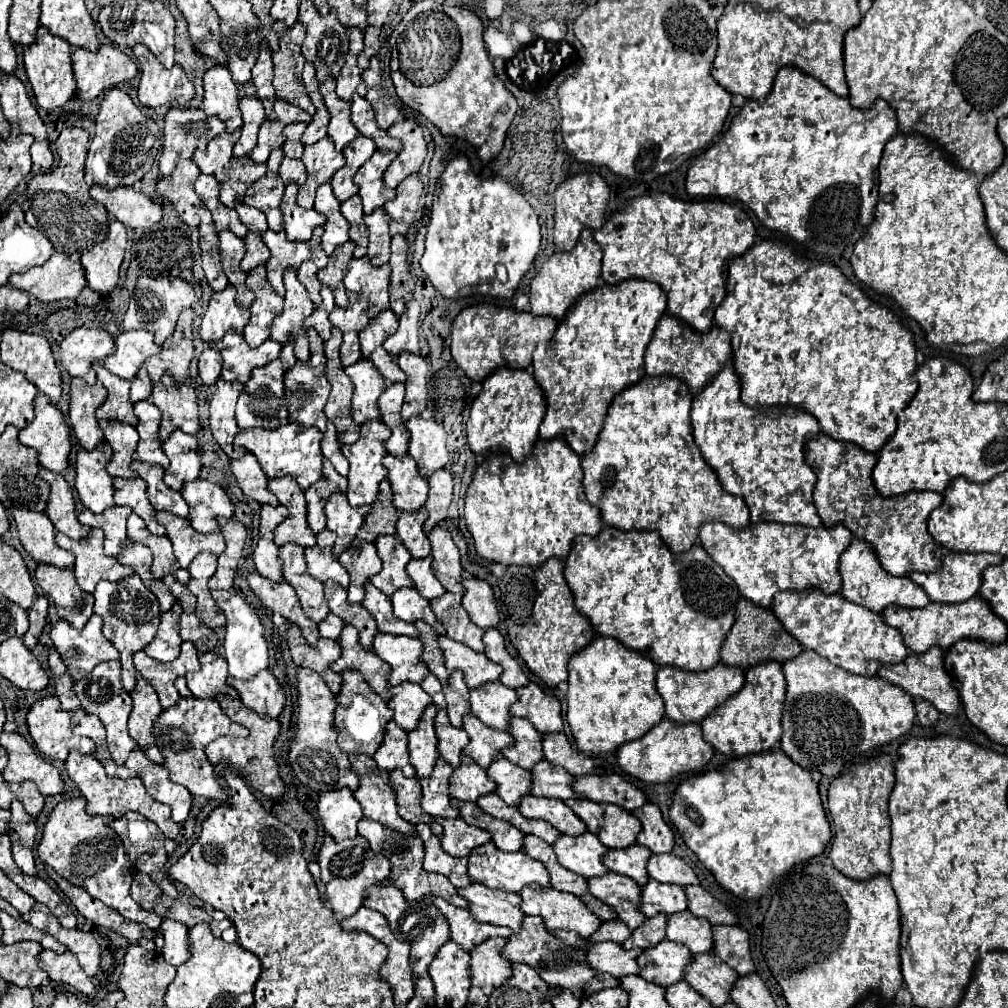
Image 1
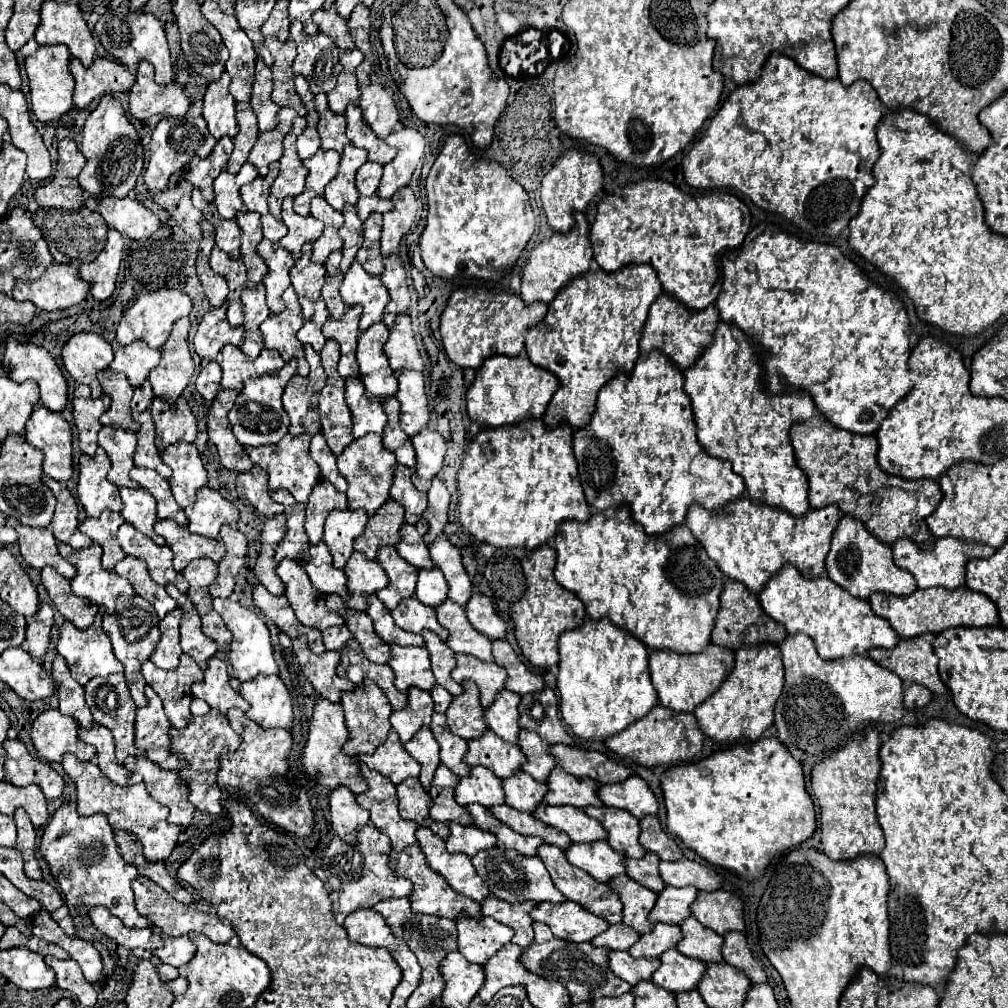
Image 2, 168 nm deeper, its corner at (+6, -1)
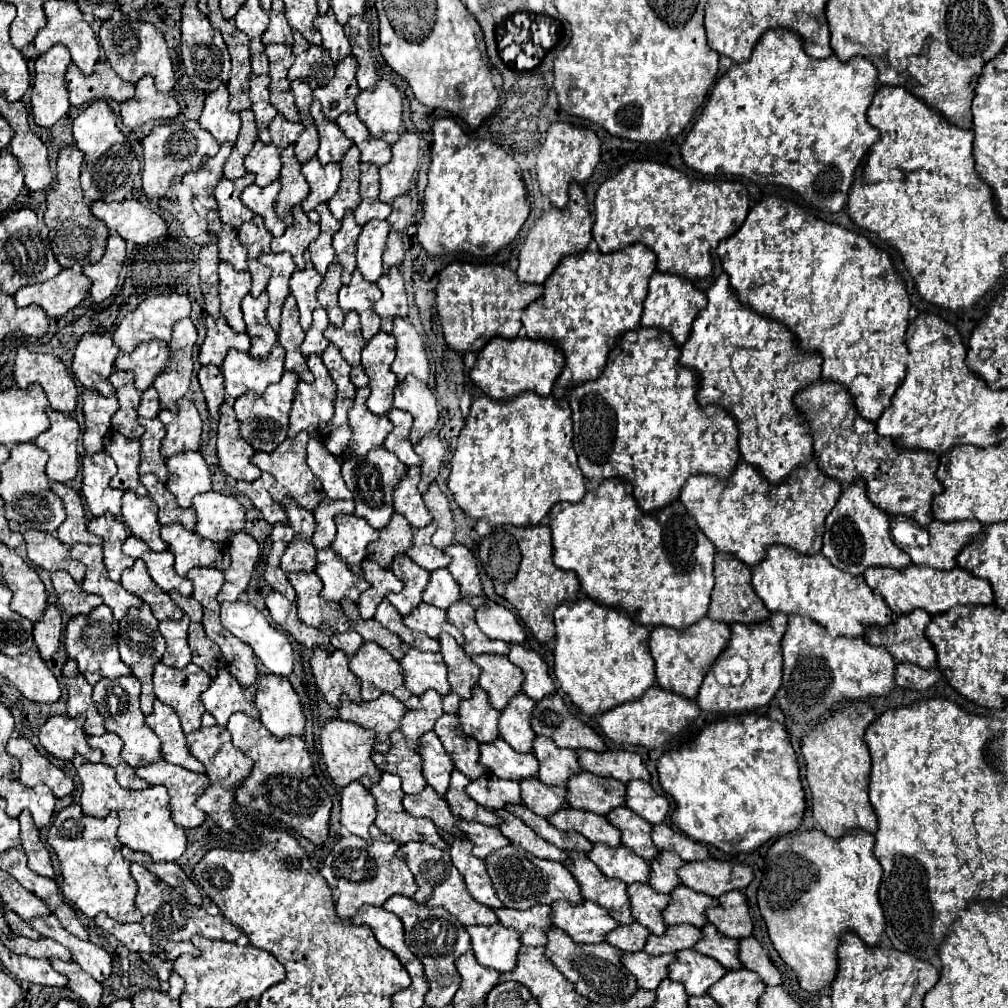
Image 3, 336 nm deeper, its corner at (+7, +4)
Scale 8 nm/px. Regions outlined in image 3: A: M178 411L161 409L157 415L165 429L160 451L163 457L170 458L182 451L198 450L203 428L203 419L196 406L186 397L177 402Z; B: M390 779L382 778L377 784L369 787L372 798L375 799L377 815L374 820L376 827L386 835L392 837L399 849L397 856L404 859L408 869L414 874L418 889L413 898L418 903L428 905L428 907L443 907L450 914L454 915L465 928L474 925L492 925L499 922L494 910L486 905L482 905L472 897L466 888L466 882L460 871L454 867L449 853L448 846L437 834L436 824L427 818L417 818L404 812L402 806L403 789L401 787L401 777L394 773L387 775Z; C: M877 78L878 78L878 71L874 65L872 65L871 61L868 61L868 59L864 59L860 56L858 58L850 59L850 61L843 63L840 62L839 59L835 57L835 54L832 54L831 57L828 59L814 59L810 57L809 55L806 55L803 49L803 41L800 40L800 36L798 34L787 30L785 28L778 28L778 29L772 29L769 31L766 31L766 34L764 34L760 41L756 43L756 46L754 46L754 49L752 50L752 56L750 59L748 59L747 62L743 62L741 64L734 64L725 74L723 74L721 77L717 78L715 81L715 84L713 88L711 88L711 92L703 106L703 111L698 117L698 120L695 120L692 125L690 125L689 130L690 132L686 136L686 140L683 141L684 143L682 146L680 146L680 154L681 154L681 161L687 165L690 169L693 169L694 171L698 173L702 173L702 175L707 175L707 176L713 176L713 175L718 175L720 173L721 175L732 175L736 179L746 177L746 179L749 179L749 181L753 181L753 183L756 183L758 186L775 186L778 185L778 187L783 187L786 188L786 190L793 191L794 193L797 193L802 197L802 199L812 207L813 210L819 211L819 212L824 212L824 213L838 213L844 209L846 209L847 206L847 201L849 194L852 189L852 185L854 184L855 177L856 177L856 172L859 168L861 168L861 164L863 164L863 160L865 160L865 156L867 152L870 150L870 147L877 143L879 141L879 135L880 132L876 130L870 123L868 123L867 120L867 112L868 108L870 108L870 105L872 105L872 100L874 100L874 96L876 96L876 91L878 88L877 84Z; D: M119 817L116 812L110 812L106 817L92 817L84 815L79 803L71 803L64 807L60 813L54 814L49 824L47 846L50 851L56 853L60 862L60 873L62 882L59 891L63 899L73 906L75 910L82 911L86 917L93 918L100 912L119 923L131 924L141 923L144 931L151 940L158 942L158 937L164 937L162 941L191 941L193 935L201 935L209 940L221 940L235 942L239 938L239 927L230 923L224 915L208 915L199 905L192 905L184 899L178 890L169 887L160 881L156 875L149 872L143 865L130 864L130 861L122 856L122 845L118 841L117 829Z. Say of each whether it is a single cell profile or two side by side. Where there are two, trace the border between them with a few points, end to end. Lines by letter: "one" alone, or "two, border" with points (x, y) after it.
A: one
B: two, border (399, 846), (411, 840), (419, 840), (446, 850)
C: one
D: two, border (131, 864), (130, 874), (137, 885), (134, 906), (142, 916), (141, 921)

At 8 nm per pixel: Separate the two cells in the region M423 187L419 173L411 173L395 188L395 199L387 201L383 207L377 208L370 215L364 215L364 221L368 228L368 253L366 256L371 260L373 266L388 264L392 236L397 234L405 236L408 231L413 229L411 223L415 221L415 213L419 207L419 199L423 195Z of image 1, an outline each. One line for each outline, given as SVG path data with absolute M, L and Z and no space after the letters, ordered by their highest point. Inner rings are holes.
M411 173L395 188L395 199L383 205L383 209L391 216L389 222L391 236L397 234L405 236L413 229L411 223L415 221L415 213L419 207L419 199L423 195L423 187L419 173Z
M383 207L377 208L370 215L364 215L364 221L368 228L368 253L366 256L371 260L373 266L388 264L392 240L390 220L391 216Z

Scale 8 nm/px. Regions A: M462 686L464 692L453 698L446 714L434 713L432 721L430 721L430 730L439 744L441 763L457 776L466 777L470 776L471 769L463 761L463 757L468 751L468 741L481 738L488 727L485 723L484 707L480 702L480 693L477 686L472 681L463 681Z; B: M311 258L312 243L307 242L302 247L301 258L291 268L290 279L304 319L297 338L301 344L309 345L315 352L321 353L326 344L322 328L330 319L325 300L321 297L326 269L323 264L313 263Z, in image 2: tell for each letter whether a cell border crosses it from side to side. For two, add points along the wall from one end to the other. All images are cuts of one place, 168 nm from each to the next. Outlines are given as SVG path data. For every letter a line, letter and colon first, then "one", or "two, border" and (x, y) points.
A: two, border (446, 714), (446, 724), (448, 727), (456, 735), (460, 735), (467, 741)
B: two, border (320, 297), (314, 302), (313, 313), (304, 321)

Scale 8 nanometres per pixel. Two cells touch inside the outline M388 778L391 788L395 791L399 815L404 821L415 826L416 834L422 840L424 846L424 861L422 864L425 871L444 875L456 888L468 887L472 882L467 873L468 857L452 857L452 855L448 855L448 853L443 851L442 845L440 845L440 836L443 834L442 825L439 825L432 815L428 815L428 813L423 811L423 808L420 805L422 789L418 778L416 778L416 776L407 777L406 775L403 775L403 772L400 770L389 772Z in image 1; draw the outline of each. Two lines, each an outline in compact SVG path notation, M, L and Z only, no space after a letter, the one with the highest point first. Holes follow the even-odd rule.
M400 770L389 772L388 778L391 788L395 791L397 810L401 818L413 826L425 823L429 825L433 834L441 836L442 825L439 825L432 815L425 813L420 805L422 789L418 778L407 777Z
M425 823L415 825L415 831L424 846L422 864L425 871L444 875L456 888L468 887L472 882L467 873L468 857L452 857L445 853L440 845L440 836L433 834Z

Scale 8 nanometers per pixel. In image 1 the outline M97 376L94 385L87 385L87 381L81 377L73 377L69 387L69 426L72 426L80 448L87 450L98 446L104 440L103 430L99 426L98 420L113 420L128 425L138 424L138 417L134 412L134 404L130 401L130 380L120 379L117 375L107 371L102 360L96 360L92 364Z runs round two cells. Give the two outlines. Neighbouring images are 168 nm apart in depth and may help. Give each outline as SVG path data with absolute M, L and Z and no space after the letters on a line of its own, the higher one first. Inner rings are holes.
M102 360L92 364L100 382L107 391L107 398L96 410L98 420L113 420L128 425L138 424L138 417L134 412L134 404L130 401L130 380L120 379L117 375L107 371Z
M73 377L69 387L69 426L72 426L80 448L87 450L104 440L96 410L107 398L107 391L100 382L87 385L81 377Z

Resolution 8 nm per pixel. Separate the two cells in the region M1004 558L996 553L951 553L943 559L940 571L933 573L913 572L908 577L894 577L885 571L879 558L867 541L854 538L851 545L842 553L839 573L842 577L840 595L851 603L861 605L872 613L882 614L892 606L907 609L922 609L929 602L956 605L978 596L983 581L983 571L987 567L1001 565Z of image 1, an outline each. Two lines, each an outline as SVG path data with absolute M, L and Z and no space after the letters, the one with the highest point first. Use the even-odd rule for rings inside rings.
M858 538L851 540L851 545L842 553L839 573L842 577L840 595L872 613L882 614L885 609L892 606L922 609L930 602L923 587L914 583L911 578L894 577L887 573L869 543Z
M948 552L943 559L940 571L933 573L913 572L913 574L909 574L908 577L911 578L914 583L923 587L930 602L956 605L956 603L964 603L964 601L970 601L973 597L978 596L978 591L983 581L983 571L986 571L987 567L1001 565L1003 561L1004 558L996 553Z

